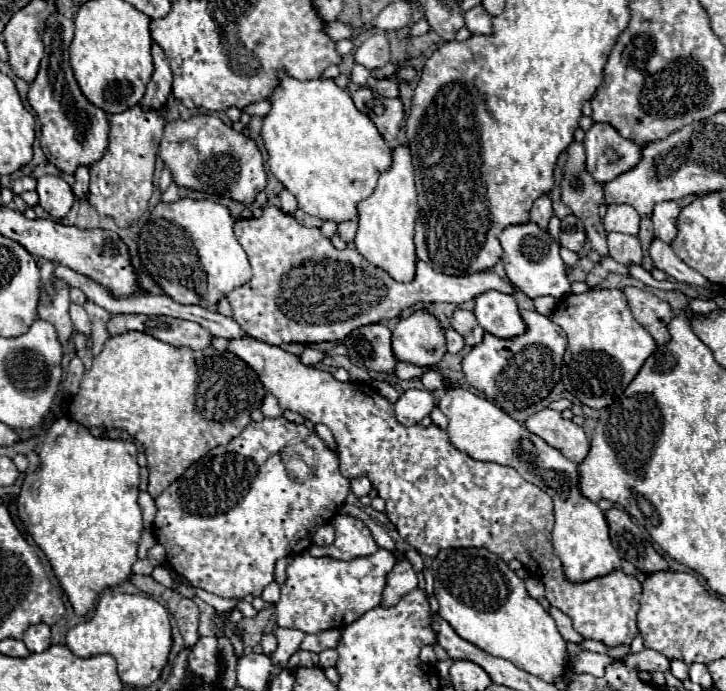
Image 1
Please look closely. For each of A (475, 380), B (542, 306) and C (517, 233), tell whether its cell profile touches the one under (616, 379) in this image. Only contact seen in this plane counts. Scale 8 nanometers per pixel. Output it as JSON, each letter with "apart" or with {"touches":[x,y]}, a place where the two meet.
{"A":{"touches":[565,346]},"B":{"touches":[553,308]},"C":{"touches":[563,296]}}

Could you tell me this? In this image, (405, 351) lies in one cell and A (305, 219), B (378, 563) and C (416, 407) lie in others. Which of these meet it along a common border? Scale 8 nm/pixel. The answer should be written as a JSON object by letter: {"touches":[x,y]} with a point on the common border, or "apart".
{"A":"apart","B":"apart","C":"apart"}

